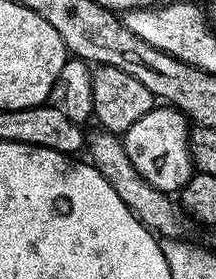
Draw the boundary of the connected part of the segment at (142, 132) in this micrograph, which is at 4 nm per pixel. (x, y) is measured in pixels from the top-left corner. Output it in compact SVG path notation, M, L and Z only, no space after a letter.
M157 104L147 116L139 116L123 136L127 157L135 164L135 172L151 188L159 188L164 194L173 196L184 190L195 173L193 157L189 151L191 123L179 110L168 104Z

